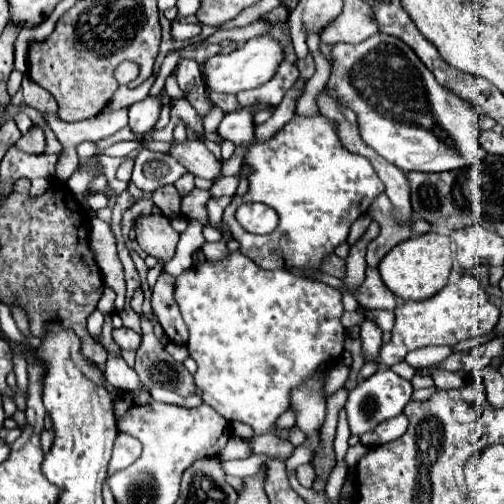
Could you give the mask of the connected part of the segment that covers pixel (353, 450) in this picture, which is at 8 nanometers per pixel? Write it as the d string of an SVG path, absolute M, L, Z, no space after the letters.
M358 443L353 447L349 447L345 456L346 466L348 468L354 468L358 461L369 451L370 447L363 445L362 443Z

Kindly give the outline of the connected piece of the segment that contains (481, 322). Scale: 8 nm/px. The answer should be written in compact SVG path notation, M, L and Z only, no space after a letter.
M463 275L451 283L447 283L435 297L423 299L423 301L403 301L395 307L395 327L393 327L393 339L383 345L379 363L391 367L405 359L405 355L413 349L427 347L427 345L449 345L463 339L479 339L483 335L489 335L497 321L499 321L499 307L489 301L487 291L479 285L479 281L473 275Z

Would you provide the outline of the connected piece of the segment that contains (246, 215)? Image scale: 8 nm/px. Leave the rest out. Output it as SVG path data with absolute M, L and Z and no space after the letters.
M247 203L241 205L235 213L239 225L249 231L249 233L257 233L257 235L267 235L277 227L277 215L271 207L261 205L261 203Z

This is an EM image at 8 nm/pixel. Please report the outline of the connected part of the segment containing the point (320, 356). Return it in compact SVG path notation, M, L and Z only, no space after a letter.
M231 251L225 259L221 261L199 261L193 263L191 269L183 271L181 275L175 277L175 301L179 305L179 311L183 315L185 325L189 327L189 355L197 361L199 369L195 373L195 385L203 391L201 399L211 405L219 415L227 417L229 421L243 421L247 425L253 427L253 431L257 435L261 433L275 433L277 429L277 419L289 409L291 405L291 391L295 391L303 381L311 379L311 375L315 375L315 371L323 365L323 363L333 363L341 357L341 353L345 351L345 327L341 325L341 315L343 315L343 303L341 303L341 291L321 283L321 281L311 281L311 279L301 279L295 277L291 273L285 271L265 271L261 269L257 263L253 263L251 259L247 259L243 253Z

